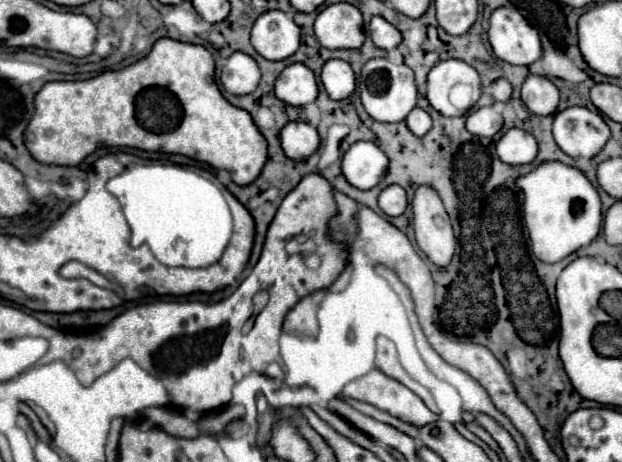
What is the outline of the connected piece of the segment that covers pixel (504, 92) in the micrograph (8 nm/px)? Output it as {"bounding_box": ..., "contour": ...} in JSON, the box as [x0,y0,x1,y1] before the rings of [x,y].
{"bounding_box":[490,79,512,101],"contour":[[[496,79],[492,85],[490,85],[490,95],[496,99],[496,101],[508,101],[510,95],[512,95],[512,85],[508,83],[508,79]]]}

